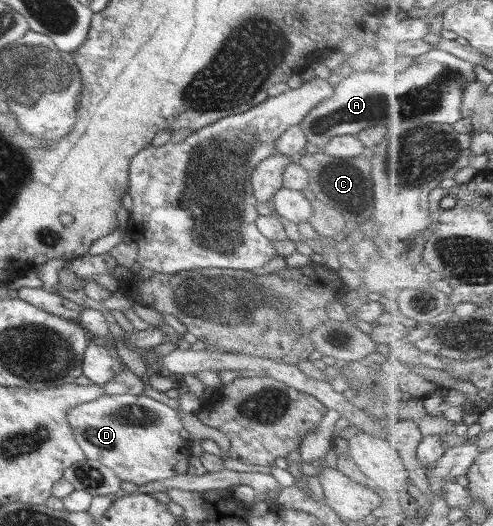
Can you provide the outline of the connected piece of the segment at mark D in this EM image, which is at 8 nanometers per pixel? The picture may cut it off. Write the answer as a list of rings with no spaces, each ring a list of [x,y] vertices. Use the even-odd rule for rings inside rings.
[[[103,394],[93,401],[80,403],[68,409],[65,420],[70,426],[73,438],[82,450],[83,457],[100,462],[100,465],[111,469],[121,481],[128,481],[137,486],[153,481],[161,482],[186,473],[186,470],[195,464],[190,455],[191,439],[188,432],[182,428],[178,412],[144,394]]]

